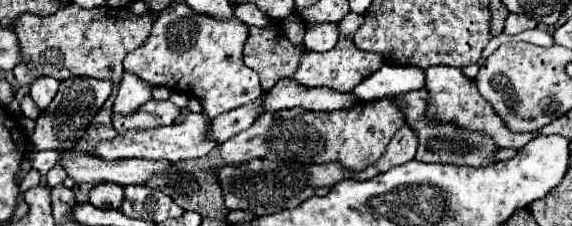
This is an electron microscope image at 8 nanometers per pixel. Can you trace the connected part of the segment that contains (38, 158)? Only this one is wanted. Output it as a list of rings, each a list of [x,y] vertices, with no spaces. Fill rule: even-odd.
[[[39,151],[39,153],[31,153],[29,161],[31,165],[41,173],[47,175],[49,169],[53,169],[55,165],[59,165],[59,161],[63,159],[63,155],[59,151]]]

